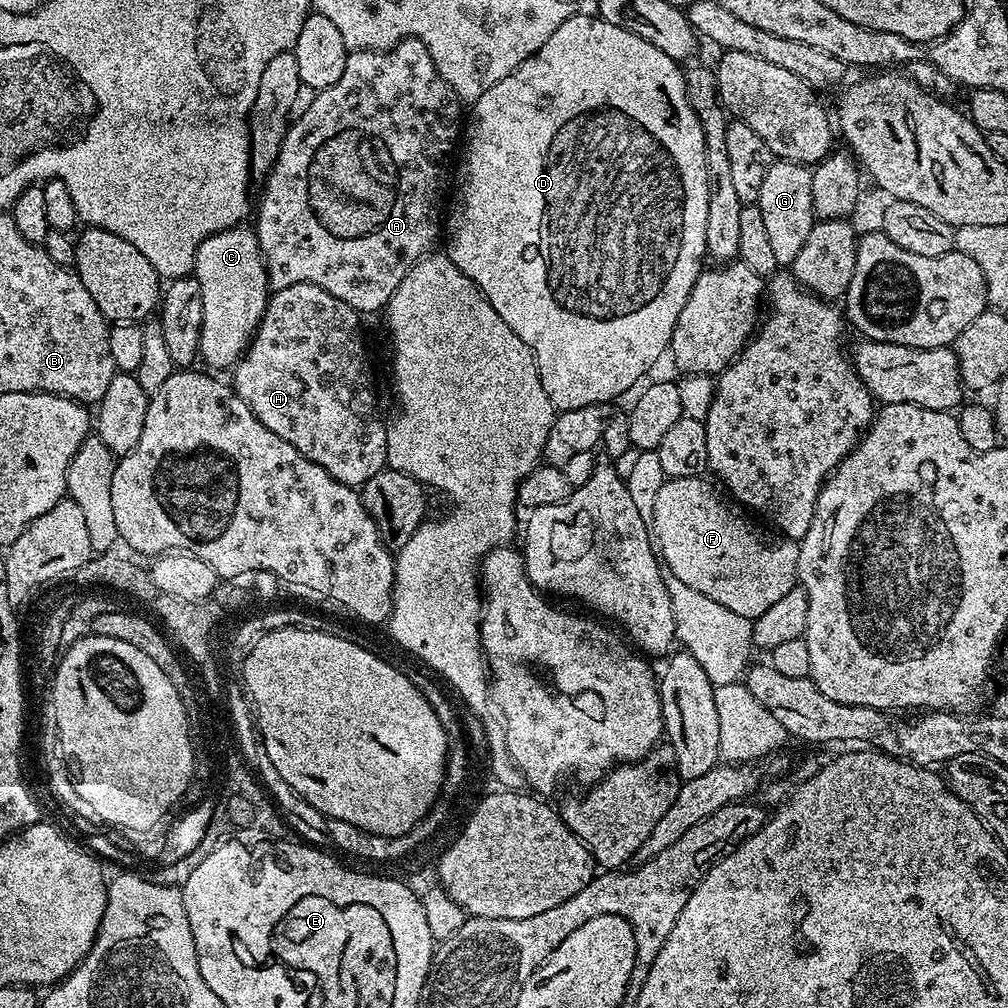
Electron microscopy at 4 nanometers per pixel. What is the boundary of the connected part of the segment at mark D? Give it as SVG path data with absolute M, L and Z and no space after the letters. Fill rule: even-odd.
M574 14L569 20L562 22L562 26L558 26L558 30L554 30L554 34L550 34L548 41L534 55L523 60L510 74L506 74L506 78L502 78L502 82L494 82L494 86L490 86L490 90L486 90L486 94L479 96L471 105L472 117L469 120L467 117L466 127L462 132L460 165L456 168L456 196L460 199L460 204L453 206L452 217L449 220L447 217L446 220L446 240L448 236L446 255L450 258L450 262L454 262L454 266L458 266L458 270L462 270L462 274L466 274L466 278L470 278L470 282L474 282L474 286L478 286L478 290L488 299L490 306L494 306L498 318L502 318L502 322L506 322L506 326L510 326L510 330L514 330L514 334L518 334L518 338L522 338L522 342L526 342L526 346L532 352L532 357L536 360L536 369L540 371L540 381L550 398L553 409L562 412L578 410L582 406L594 406L597 403L608 404L615 396L622 395L627 388L634 387L633 389L635 389L641 383L639 380L651 370L652 363L663 352L665 355L666 349L671 345L672 331L678 322L678 314L682 314L682 306L686 302L694 282L701 274L700 259L705 259L706 256L704 247L706 246L708 175L706 174L704 135L701 132L698 118L688 101L688 89L684 83L684 72L681 65L666 54L662 54L662 50L658 50L658 46L650 46L650 42L638 38L638 34L630 34L630 30L622 30L622 26L614 26L610 22L600 19L599 15L591 15Z

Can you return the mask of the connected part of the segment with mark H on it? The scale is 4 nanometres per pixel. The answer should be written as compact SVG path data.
M295 284L275 289L268 297L264 316L260 320L259 326L256 327L256 333L252 335L243 356L236 361L230 372L232 387L250 406L250 410L256 415L258 422L262 422L262 426L266 426L266 430L278 434L278 438L282 438L282 442L290 442L290 446L294 446L294 450L298 450L298 454L302 454L310 462L322 466L322 470L326 470L326 474L330 474L338 482L348 484L355 489L359 489L360 485L365 484L370 478L374 478L374 474L383 470L388 462L388 429L385 421L380 421L380 416L376 413L376 392L372 389L372 368L368 365L368 348L364 345L364 332L360 329L360 320L362 320L361 313L353 310L346 302L334 298L334 294L322 290L322 286Z

